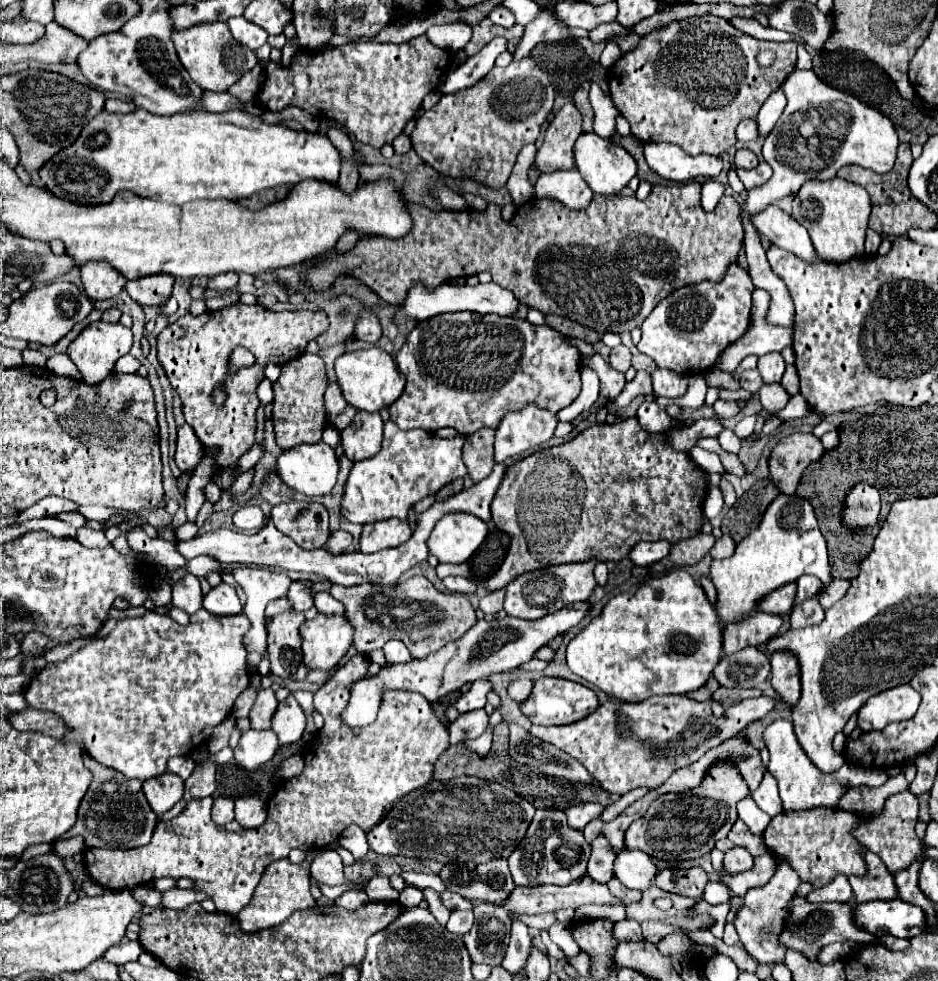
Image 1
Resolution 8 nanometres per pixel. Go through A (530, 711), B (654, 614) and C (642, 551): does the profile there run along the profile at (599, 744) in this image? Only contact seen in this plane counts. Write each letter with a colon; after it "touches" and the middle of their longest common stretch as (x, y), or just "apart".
A: touches (567, 723)
B: touches (648, 697)
C: apart

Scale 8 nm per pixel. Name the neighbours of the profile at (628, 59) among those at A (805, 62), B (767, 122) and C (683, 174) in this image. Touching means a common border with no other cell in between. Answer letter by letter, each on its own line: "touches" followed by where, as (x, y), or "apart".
A: touches (796, 56)
B: touches (765, 101)
C: touches (682, 148)

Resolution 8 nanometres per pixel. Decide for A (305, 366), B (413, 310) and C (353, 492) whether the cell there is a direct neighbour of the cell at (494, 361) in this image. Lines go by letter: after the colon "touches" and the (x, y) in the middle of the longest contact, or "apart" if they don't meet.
A: apart
B: touches (468, 311)
C: touches (410, 429)

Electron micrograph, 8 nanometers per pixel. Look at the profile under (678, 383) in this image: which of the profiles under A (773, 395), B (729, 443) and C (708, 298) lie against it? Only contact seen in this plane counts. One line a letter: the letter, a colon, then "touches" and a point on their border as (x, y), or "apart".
A: apart
B: apart
C: touches (672, 370)

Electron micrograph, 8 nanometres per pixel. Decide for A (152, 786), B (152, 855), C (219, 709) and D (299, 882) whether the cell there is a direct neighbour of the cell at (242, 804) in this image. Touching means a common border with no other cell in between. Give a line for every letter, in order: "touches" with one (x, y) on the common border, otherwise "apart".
A: apart
B: touches (264, 820)
C: apart
D: apart

